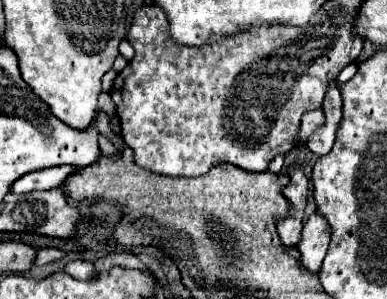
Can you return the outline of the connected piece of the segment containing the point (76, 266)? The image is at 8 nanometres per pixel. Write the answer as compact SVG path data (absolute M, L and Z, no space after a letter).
M84 260L68 262L64 270L66 270L72 278L78 278L78 280L90 280L90 278L94 278L94 274L96 274L96 268L94 268L90 262L84 262Z

